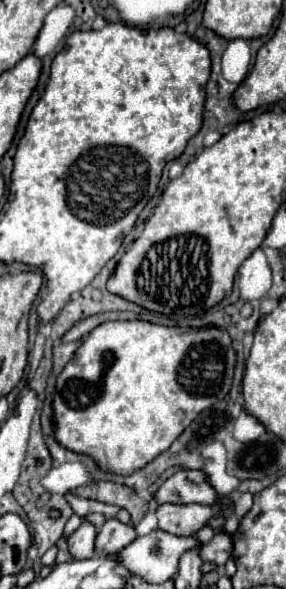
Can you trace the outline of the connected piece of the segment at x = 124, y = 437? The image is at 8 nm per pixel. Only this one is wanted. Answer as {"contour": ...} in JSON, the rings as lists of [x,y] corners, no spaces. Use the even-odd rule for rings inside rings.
{"contour":[[[107,321],[89,333],[57,377],[55,439],[69,451],[89,455],[103,471],[131,475],[169,449],[203,409],[229,393],[233,367],[235,349],[225,329]]]}

